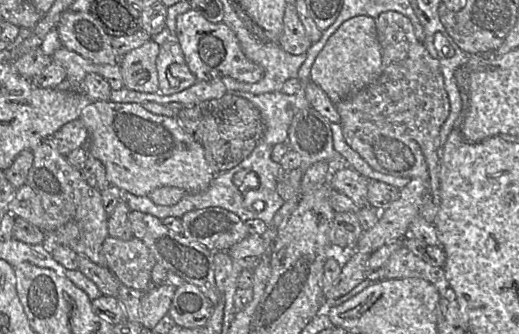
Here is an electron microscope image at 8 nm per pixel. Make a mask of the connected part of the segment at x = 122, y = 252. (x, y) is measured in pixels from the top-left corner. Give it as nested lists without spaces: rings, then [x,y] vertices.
[[[108,236],[103,242],[102,254],[106,267],[121,284],[139,291],[152,286],[151,272],[157,262],[140,239],[121,240]]]

